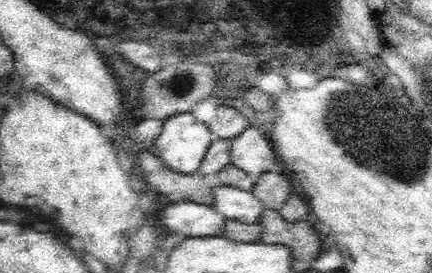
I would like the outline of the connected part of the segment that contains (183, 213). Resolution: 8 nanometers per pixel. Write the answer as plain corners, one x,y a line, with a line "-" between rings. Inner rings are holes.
173,203
163,209
159,215
163,225
179,235
185,237
205,237
205,235
219,235
225,229
225,217
215,211
215,207
205,207
199,203

